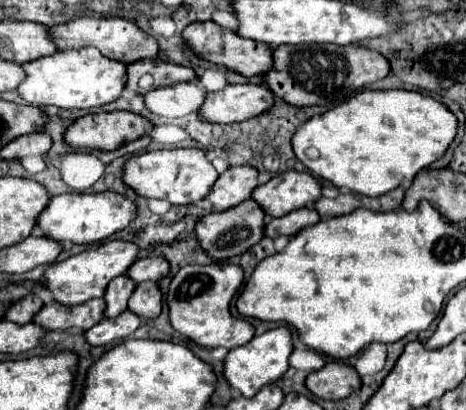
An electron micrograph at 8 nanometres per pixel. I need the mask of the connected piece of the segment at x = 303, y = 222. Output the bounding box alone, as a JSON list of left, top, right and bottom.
[265,207,321,239]

